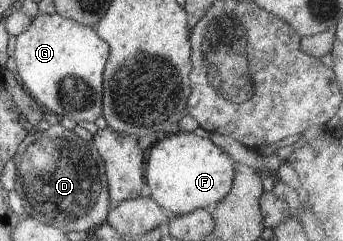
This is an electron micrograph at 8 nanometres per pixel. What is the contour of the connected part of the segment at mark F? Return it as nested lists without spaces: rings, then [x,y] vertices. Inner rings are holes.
[[[176,131],[154,142],[149,148],[149,160],[146,157],[144,169],[144,179],[150,189],[149,197],[160,207],[168,209],[172,217],[186,215],[196,208],[211,208],[214,203],[228,195],[233,184],[236,163],[211,139],[200,138],[192,132]]]

